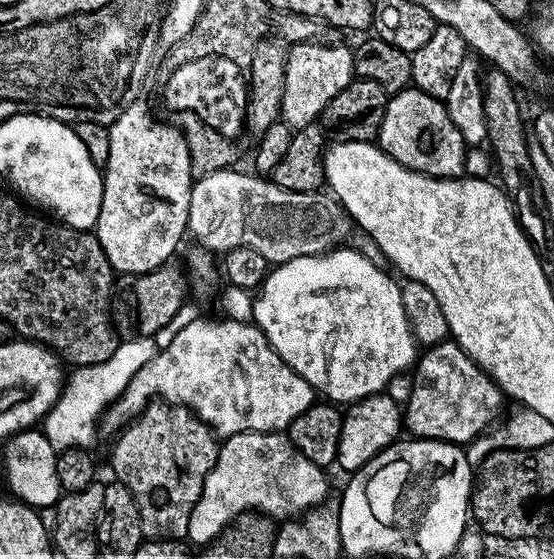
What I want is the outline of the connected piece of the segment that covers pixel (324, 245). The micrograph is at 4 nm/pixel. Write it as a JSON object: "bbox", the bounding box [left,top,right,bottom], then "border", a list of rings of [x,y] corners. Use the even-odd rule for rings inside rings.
{"bbox":[188,168,352,263],"border":[[[238,168],[203,174],[190,187],[188,204],[188,234],[195,238],[199,247],[211,252],[225,252],[232,248],[247,246],[256,248],[267,263],[287,262],[300,256],[325,254],[327,250],[341,247],[352,231],[352,219],[333,197],[322,192],[301,194],[280,188],[273,180],[257,173],[241,174]]]}

